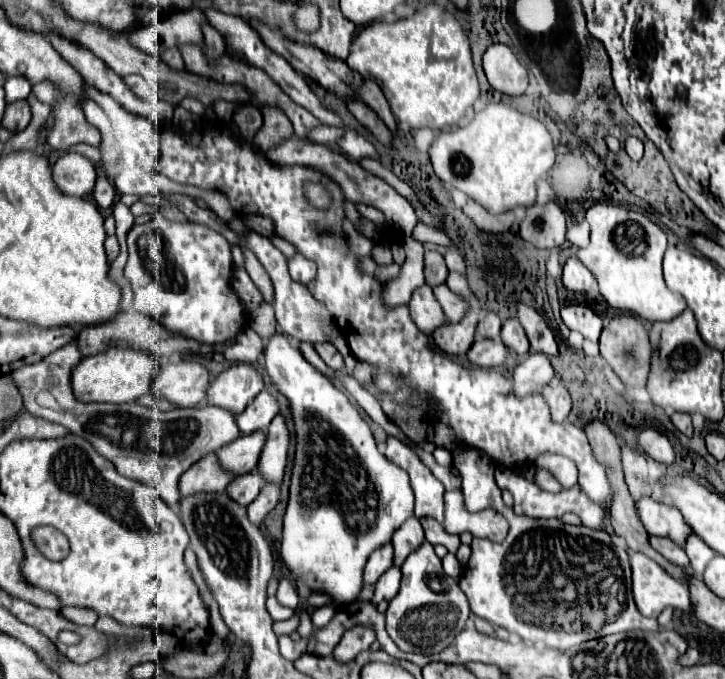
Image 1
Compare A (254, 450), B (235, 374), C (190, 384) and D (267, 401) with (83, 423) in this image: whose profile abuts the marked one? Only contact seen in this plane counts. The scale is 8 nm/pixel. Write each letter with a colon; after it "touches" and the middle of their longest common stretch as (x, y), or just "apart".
A: touches (225, 444)
B: touches (221, 407)
C: touches (189, 407)
D: touches (237, 426)

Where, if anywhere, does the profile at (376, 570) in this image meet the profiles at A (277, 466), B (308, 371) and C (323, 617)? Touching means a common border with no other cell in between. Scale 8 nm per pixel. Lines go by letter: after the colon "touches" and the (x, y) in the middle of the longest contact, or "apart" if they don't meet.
A: apart
B: touches (368, 559)
C: apart

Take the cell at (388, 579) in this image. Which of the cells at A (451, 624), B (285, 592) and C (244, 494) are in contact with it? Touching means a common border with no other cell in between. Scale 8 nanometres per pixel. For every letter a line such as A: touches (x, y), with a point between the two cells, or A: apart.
A: touches (399, 584)
B: apart
C: apart

